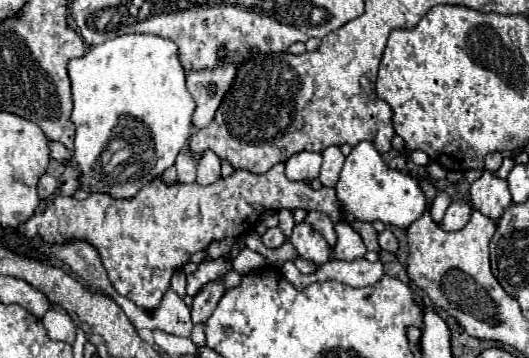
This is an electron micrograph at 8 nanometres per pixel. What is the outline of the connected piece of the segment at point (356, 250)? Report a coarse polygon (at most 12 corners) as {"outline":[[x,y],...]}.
{"outline":[[372,142],[346,158],[338,184],[336,260],[364,258],[352,222],[408,228],[426,208],[418,182]]}

